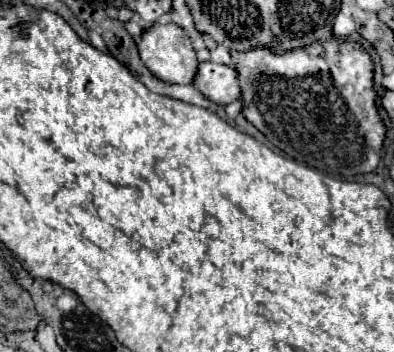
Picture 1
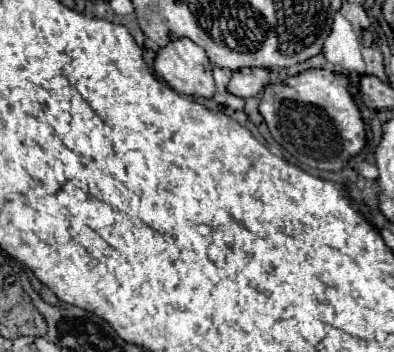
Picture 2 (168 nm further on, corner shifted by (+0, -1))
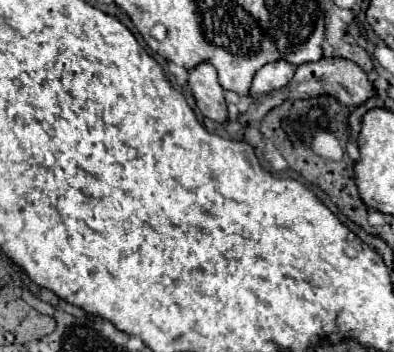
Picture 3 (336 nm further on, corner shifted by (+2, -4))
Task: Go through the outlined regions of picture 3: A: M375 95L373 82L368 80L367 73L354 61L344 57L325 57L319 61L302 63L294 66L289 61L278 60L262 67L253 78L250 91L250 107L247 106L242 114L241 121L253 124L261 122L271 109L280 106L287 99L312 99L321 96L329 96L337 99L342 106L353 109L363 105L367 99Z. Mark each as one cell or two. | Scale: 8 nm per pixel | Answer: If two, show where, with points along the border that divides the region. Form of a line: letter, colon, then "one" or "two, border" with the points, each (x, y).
A: two, border (297, 66), (291, 79), (284, 86), (264, 94), (257, 94), (252, 98)

